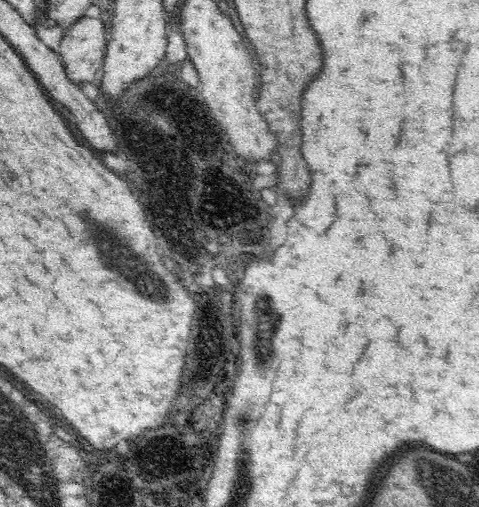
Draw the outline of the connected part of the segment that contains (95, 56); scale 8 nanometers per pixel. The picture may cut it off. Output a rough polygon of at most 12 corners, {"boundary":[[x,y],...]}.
{"boundary":[[75,21],[57,54],[76,86],[98,84],[109,40],[102,22]]}

